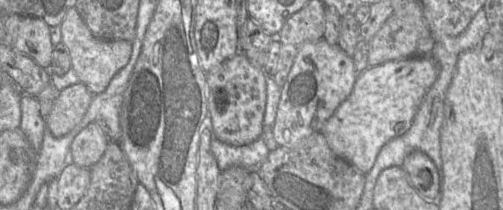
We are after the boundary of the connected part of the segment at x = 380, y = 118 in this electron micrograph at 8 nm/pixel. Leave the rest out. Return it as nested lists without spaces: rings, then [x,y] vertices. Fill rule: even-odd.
[[[432,55],[388,61],[359,73],[348,98],[321,129],[332,151],[367,174],[381,148],[410,128],[437,76],[438,65]]]

